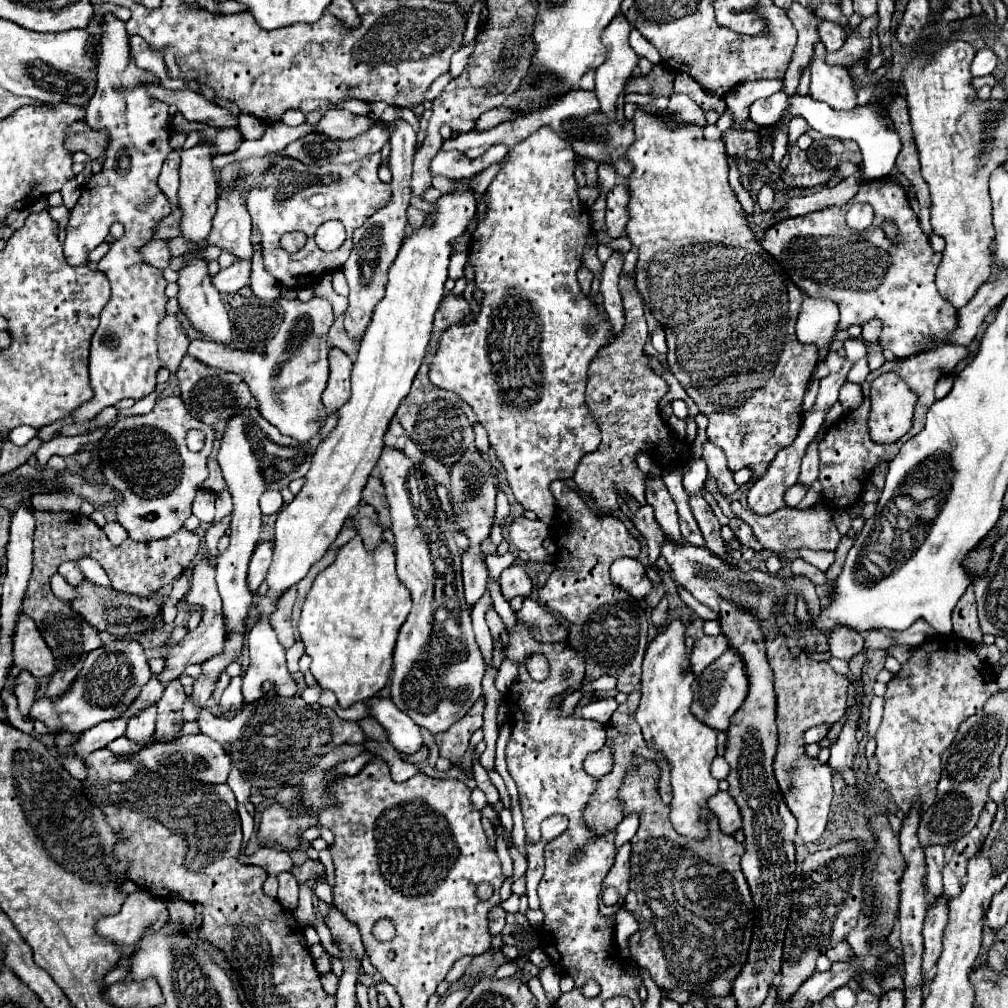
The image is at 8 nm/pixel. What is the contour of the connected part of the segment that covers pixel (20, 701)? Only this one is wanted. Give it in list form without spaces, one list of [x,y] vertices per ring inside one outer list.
[[[19,671],[17,673],[17,687],[15,687],[15,697],[19,711],[25,719],[29,719],[29,709],[35,701],[35,691],[37,691],[37,681],[29,671]]]

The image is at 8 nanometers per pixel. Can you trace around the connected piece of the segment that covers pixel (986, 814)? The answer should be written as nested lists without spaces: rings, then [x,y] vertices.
[[[987,799],[987,803],[985,803],[985,809],[981,811],[981,815],[979,815],[979,821],[977,821],[977,827],[981,829],[981,837],[985,837],[985,835],[989,833],[989,829],[991,829],[991,823],[993,823],[993,817],[995,817],[995,809],[997,809],[997,805],[995,805],[991,799]]]

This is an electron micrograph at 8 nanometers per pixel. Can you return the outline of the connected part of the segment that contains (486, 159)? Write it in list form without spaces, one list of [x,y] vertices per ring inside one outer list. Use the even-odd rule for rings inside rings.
[[[491,147],[491,151],[483,153],[477,159],[467,159],[465,155],[459,155],[459,151],[439,151],[429,165],[431,175],[443,175],[449,179],[459,179],[459,175],[477,175],[483,169],[487,169],[491,163],[501,161],[507,155],[507,147]]]

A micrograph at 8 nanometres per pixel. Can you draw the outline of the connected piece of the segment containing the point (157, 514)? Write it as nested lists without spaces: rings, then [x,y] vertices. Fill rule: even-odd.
[[[167,395],[155,403],[155,409],[147,415],[131,415],[121,417],[107,433],[97,441],[97,457],[101,461],[101,473],[105,485],[119,493],[119,501],[115,505],[117,521],[127,529],[133,541],[147,539],[165,539],[171,537],[179,527],[183,527],[185,519],[191,515],[191,503],[199,485],[207,479],[207,457],[213,447],[213,429],[201,421],[197,421],[185,407],[179,395]],[[189,429],[201,429],[205,433],[205,447],[199,453],[191,453],[185,445],[185,433]]]

